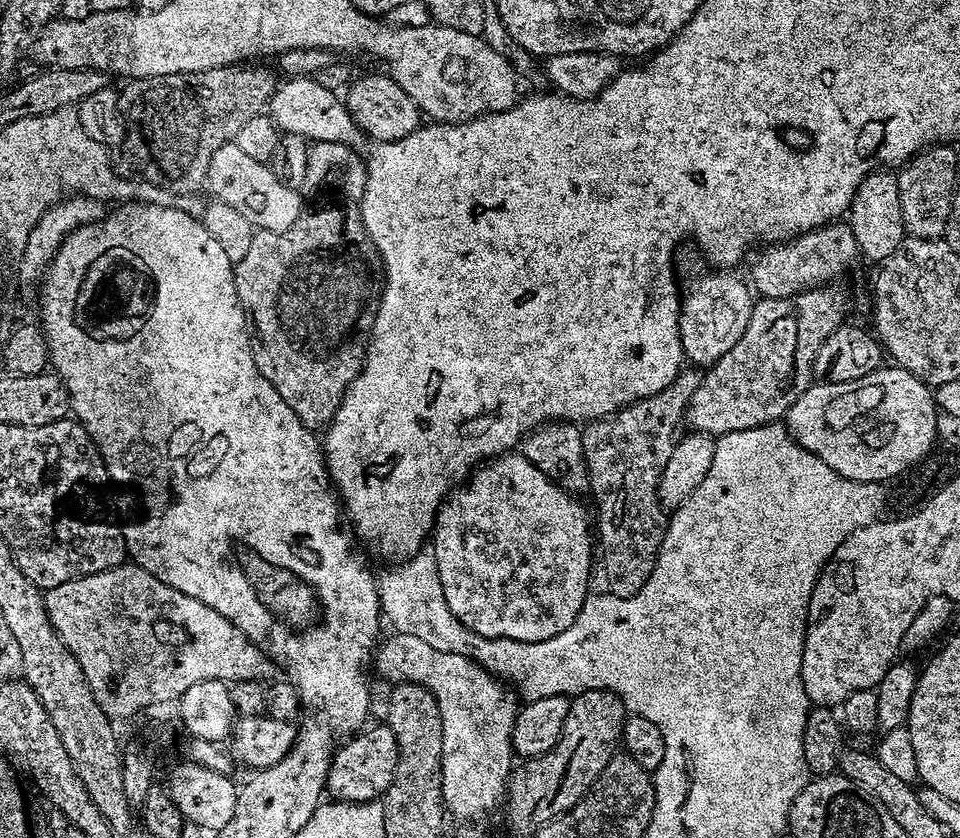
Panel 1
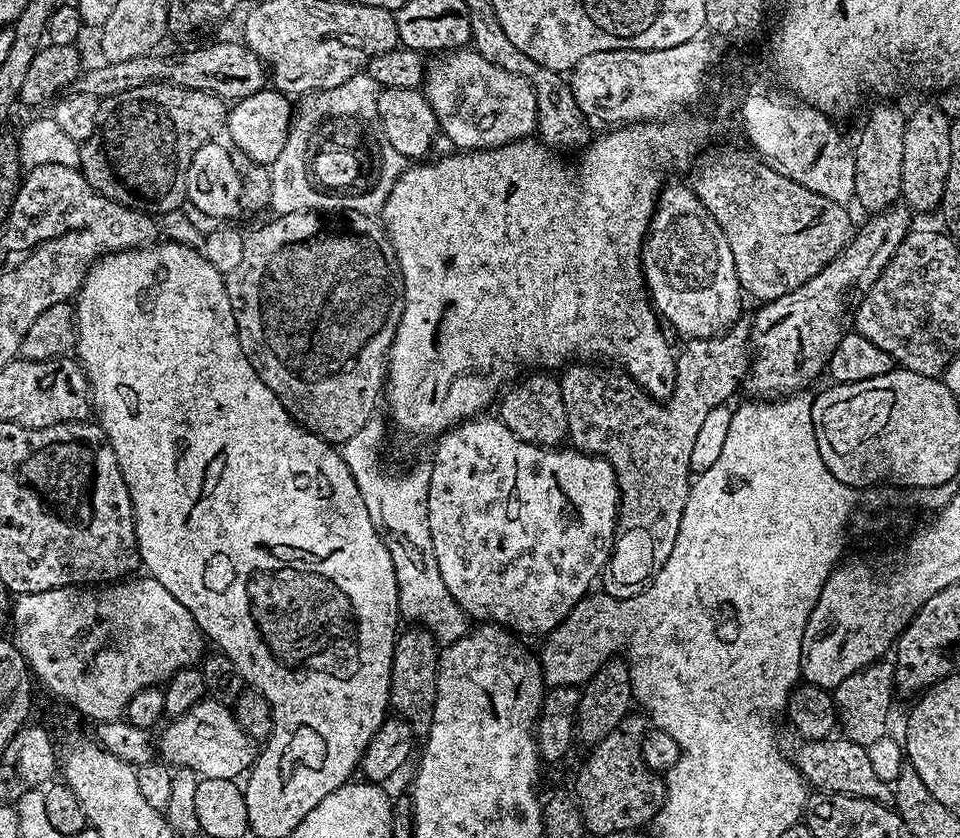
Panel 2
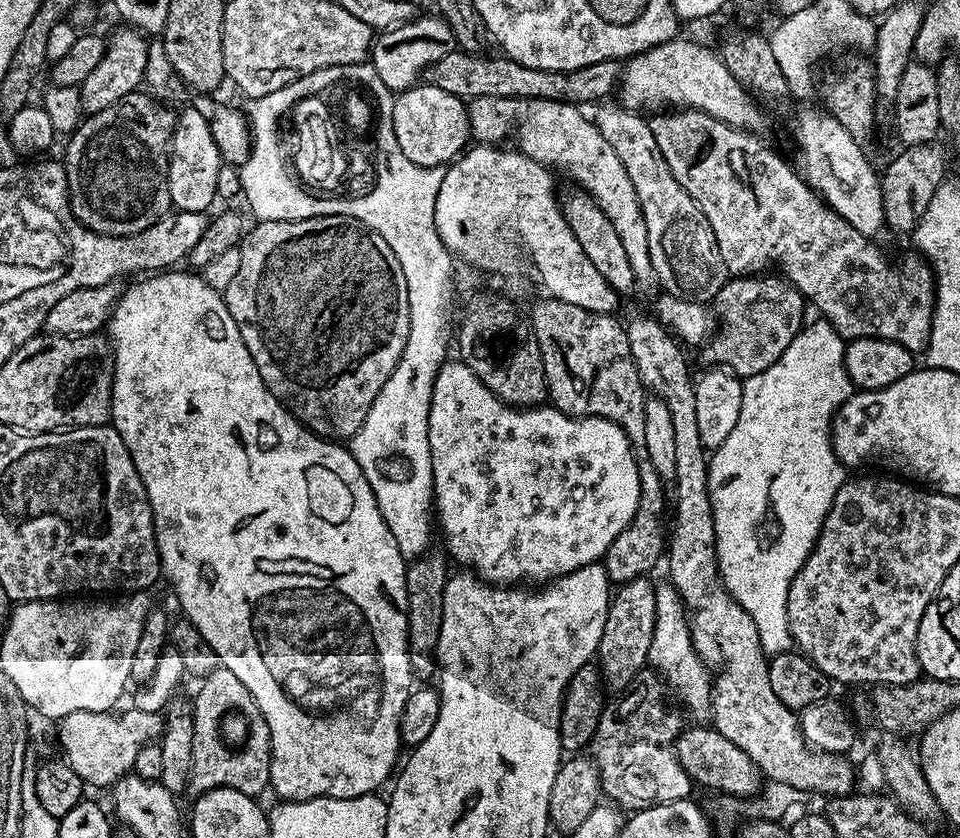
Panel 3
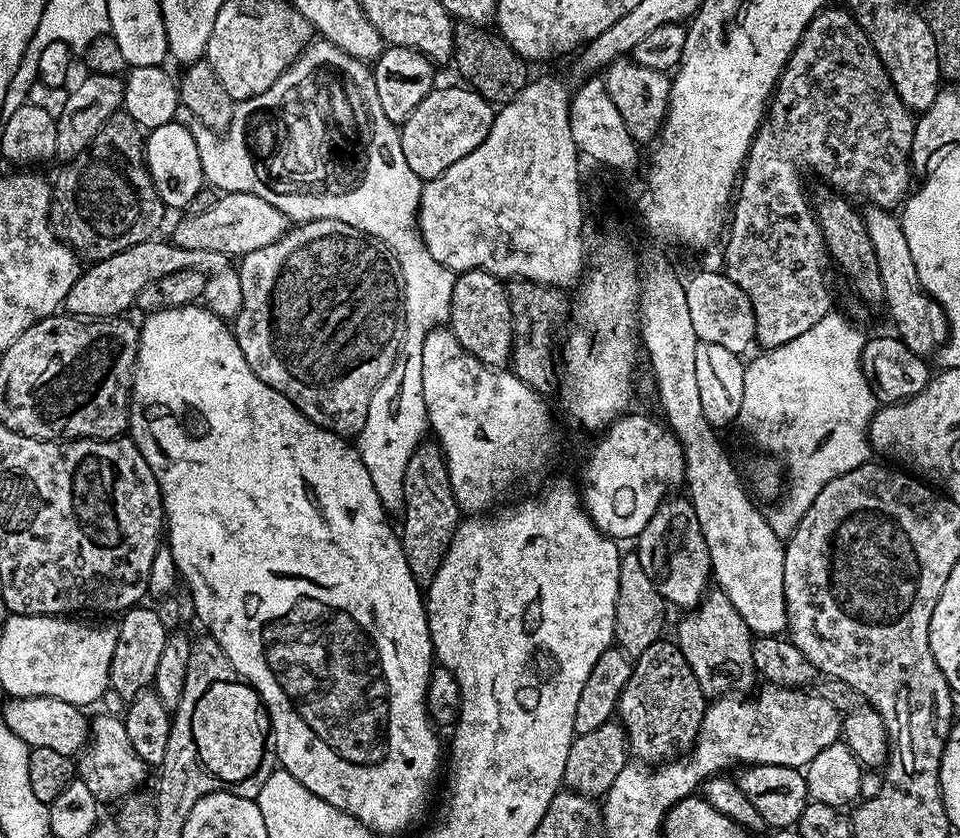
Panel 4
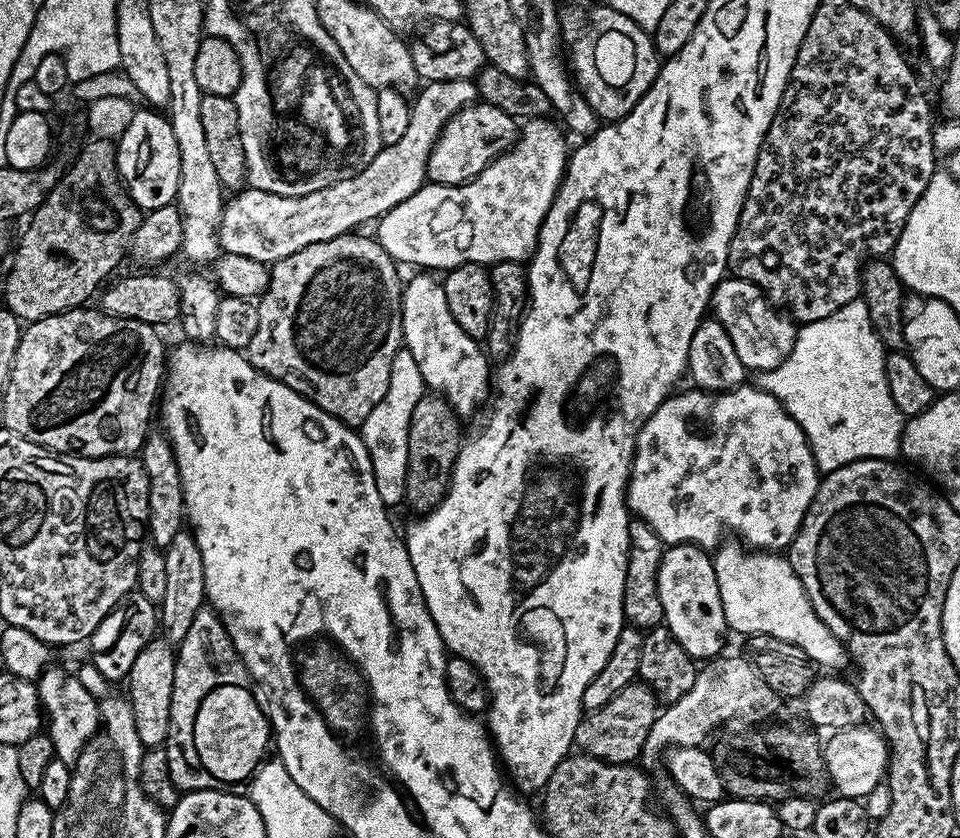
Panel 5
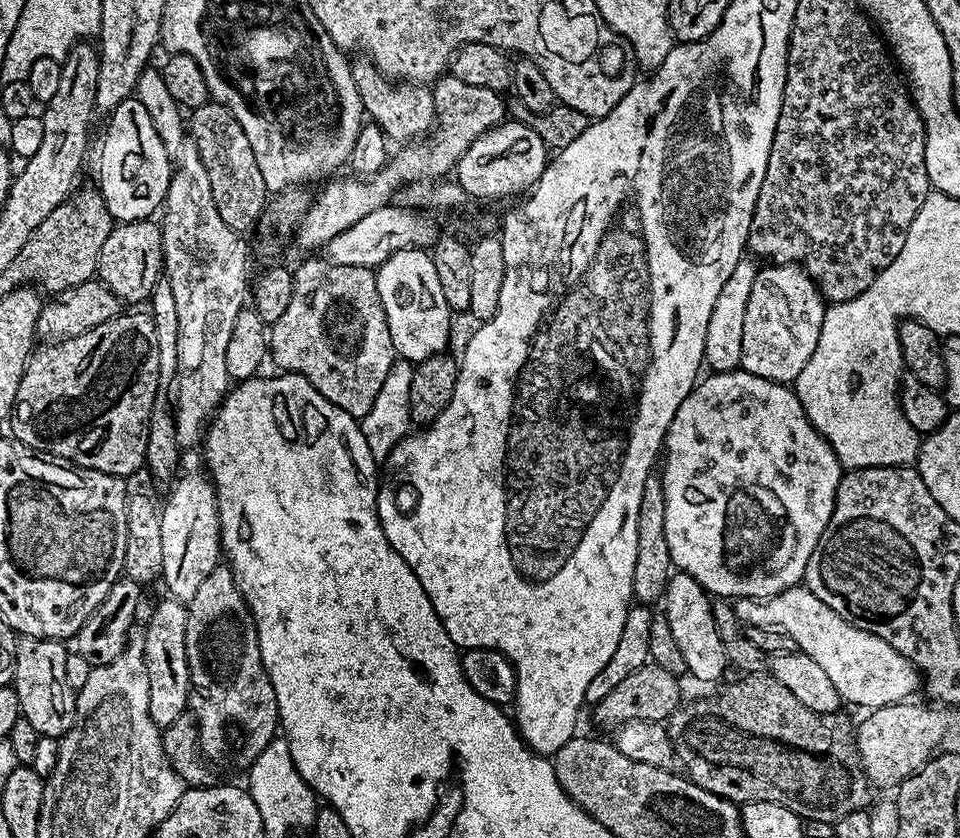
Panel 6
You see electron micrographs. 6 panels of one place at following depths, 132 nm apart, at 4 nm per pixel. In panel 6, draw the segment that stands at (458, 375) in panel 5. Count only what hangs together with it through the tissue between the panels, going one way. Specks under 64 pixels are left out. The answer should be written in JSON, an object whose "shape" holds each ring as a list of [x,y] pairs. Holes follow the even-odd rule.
{"shape":[[[423,248],[398,250],[375,273],[378,298],[386,312],[386,326],[397,357],[419,362],[447,353],[454,313],[448,307],[446,294],[442,294],[442,281],[438,279],[438,270],[434,270],[431,255]]]}

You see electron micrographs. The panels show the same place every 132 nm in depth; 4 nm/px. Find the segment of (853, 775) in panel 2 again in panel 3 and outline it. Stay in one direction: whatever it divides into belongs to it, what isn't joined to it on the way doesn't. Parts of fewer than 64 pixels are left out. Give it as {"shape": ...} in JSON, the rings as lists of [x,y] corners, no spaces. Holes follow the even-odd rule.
{"shape":[[[632,316],[624,324],[626,338],[630,342],[630,354],[638,368],[640,380],[645,389],[655,399],[666,402],[666,410],[670,410],[670,418],[674,425],[674,460],[675,478],[672,487],[676,492],[676,508],[674,510],[674,526],[670,528],[668,540],[669,580],[679,594],[689,612],[689,628],[691,629],[692,645],[701,660],[710,668],[725,668],[722,676],[713,679],[710,718],[712,726],[718,729],[723,737],[729,738],[738,746],[738,750],[746,750],[750,758],[760,767],[761,773],[771,783],[794,786],[801,794],[808,792],[825,792],[825,797],[835,798],[847,796],[857,787],[858,772],[848,761],[849,757],[835,752],[817,752],[804,743],[804,735],[800,729],[797,713],[782,706],[778,702],[778,694],[770,690],[768,677],[768,661],[764,647],[758,638],[758,626],[754,626],[754,618],[738,601],[725,591],[720,583],[719,568],[716,558],[716,535],[714,534],[713,508],[708,490],[708,456],[702,446],[698,433],[697,411],[695,409],[694,376],[688,373],[688,360],[680,350],[681,345],[670,335],[667,327],[657,319],[644,316]]]}

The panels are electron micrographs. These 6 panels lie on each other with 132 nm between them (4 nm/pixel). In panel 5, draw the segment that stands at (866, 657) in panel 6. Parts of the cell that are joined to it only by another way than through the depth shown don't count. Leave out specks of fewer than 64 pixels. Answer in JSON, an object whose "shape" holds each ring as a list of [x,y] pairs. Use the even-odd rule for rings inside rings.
{"shape":[[[739,543],[726,546],[721,545],[713,555],[713,564],[715,566],[715,577],[718,578],[718,590],[722,597],[723,614],[729,629],[733,633],[741,632],[744,638],[754,634],[770,634],[770,638],[782,638],[782,642],[790,642],[804,651],[805,657],[812,664],[819,666],[824,670],[840,670],[846,664],[846,653],[844,646],[818,618],[798,574],[790,566],[790,562],[783,555],[774,552],[765,552],[763,550],[745,550]]]}

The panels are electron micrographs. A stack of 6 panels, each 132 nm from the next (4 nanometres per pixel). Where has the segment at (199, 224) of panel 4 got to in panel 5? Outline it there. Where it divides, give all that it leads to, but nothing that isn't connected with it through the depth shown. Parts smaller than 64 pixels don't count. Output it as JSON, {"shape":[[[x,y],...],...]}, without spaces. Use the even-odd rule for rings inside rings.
{"shape":[[[429,80],[411,101],[410,126],[398,142],[384,144],[380,153],[358,174],[334,182],[314,194],[283,196],[248,186],[227,201],[220,219],[220,245],[224,252],[242,254],[266,265],[286,258],[314,242],[347,236],[359,224],[379,221],[398,202],[406,202],[410,194],[423,188],[428,180],[428,159],[440,131],[458,110],[477,103],[478,93],[472,80]]]}

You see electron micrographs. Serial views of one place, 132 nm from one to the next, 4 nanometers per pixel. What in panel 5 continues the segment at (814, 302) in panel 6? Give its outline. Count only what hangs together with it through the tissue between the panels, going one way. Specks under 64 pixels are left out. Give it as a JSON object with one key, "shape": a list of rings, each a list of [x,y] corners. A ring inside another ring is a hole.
{"shape":[[[725,278],[712,291],[710,312],[733,340],[734,354],[745,370],[756,368],[757,373],[777,368],[790,354],[796,341],[797,325],[791,316],[773,304],[764,291],[748,280]]]}

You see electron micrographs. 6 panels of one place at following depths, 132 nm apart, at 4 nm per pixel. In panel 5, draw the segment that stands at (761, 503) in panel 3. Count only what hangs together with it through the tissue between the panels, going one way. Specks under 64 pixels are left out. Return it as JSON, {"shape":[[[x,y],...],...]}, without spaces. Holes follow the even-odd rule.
{"shape":[[[863,299],[846,302],[830,318],[800,324],[790,354],[777,368],[759,373],[758,387],[768,392],[802,426],[808,439],[814,462],[821,473],[827,474],[855,460],[890,460],[900,456],[900,436],[906,417],[894,406],[890,386],[886,382],[886,349],[870,322],[870,310]]]}

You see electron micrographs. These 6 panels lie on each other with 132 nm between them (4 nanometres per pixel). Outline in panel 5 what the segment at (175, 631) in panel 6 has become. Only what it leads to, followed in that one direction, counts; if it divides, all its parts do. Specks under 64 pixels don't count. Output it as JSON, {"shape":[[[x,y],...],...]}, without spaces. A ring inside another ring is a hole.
{"shape":[[[153,638],[142,654],[134,658],[134,666],[130,666],[130,674],[126,677],[126,695],[134,710],[134,730],[138,730],[138,738],[145,749],[161,747],[168,739],[175,665],[173,645],[163,638]]]}

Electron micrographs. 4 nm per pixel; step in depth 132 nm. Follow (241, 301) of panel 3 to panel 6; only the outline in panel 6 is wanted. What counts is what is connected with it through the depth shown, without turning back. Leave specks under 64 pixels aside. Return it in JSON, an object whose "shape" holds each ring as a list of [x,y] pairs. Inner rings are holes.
{"shape":[[[330,258],[308,260],[300,269],[295,269],[292,277],[294,290],[290,296],[290,306],[286,314],[270,328],[270,355],[277,369],[284,372],[297,372],[305,376],[334,406],[346,410],[346,414],[362,418],[374,406],[390,366],[398,359],[394,342],[390,342],[390,330],[386,326],[386,312],[378,298],[376,273],[373,269],[362,266],[344,266],[335,264]]]}

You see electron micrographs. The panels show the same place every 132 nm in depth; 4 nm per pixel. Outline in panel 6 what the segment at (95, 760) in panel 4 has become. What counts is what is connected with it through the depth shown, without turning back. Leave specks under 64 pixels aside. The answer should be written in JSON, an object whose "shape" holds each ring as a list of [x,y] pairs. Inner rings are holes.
{"shape":[[[24,638],[16,645],[16,675],[14,687],[23,720],[30,722],[42,736],[62,738],[76,721],[77,689],[64,680],[69,649],[59,640]]]}

